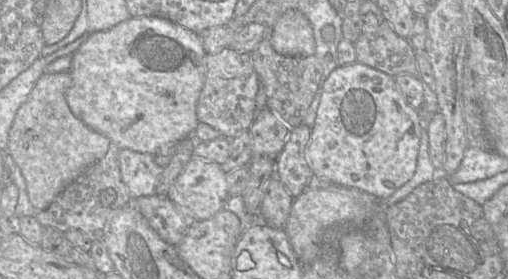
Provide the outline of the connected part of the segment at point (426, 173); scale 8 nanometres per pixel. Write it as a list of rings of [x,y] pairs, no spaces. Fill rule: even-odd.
[[[422,130],[417,167],[412,178],[397,189],[390,197],[380,200],[385,208],[389,208],[392,205],[403,200],[409,195],[416,187],[429,182],[438,176],[447,175],[443,171],[438,171],[431,163],[429,158],[429,143],[427,131]]]

